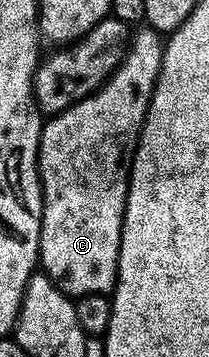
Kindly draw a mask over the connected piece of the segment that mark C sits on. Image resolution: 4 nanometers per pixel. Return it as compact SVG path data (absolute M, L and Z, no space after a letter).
M150 28L139 29L143 30L137 31L136 34L134 31L130 35L129 49L123 55L123 61L119 63L119 67L111 73L111 77L99 89L94 90L88 98L83 98L80 102L75 102L69 108L65 108L61 113L48 117L44 121L43 131L41 132L41 140L39 141L39 182L43 186L43 215L41 216L41 236L39 237L39 266L42 273L48 274L53 280L53 284L57 284L57 288L61 288L75 300L90 294L110 295L115 289L115 281L119 275L121 228L123 227L123 217L125 216L127 185L131 179L131 161L135 155L135 149L139 143L139 134L143 131L143 121L155 91L165 45L160 31Z

